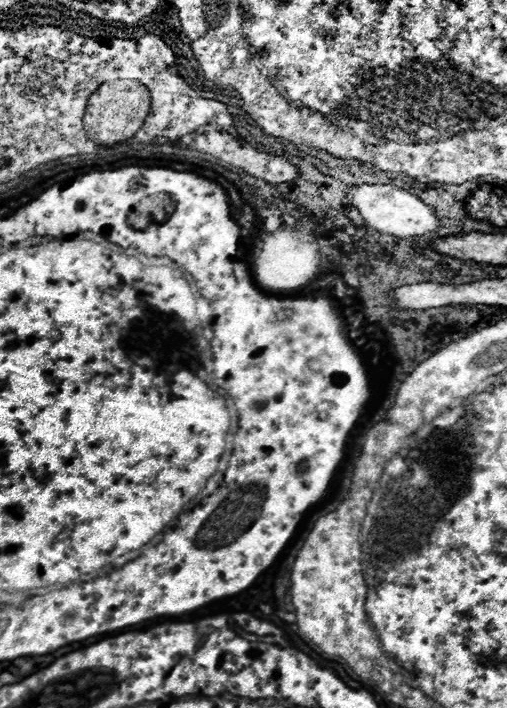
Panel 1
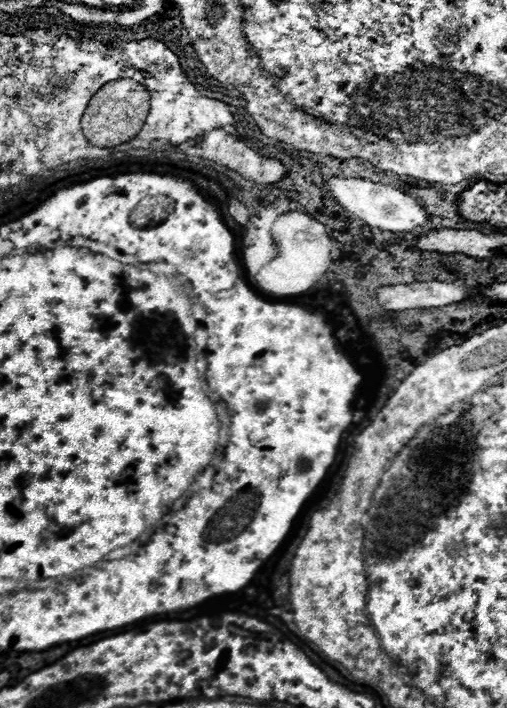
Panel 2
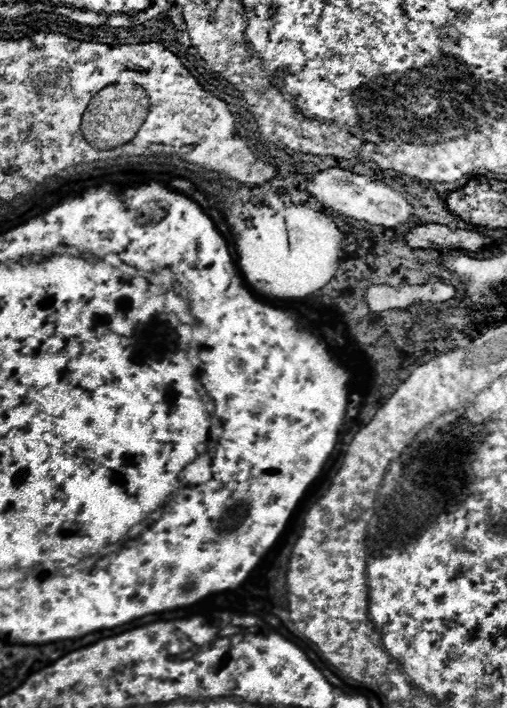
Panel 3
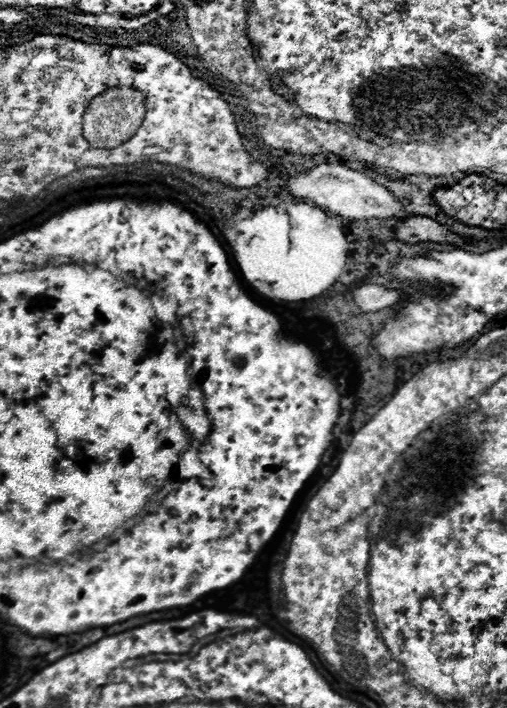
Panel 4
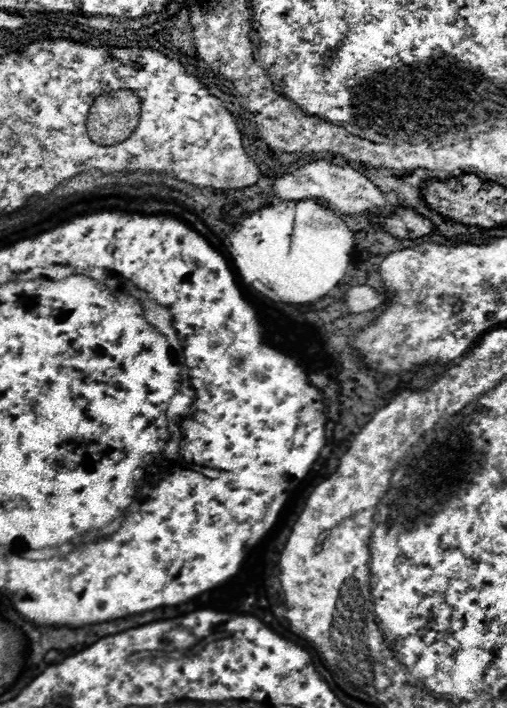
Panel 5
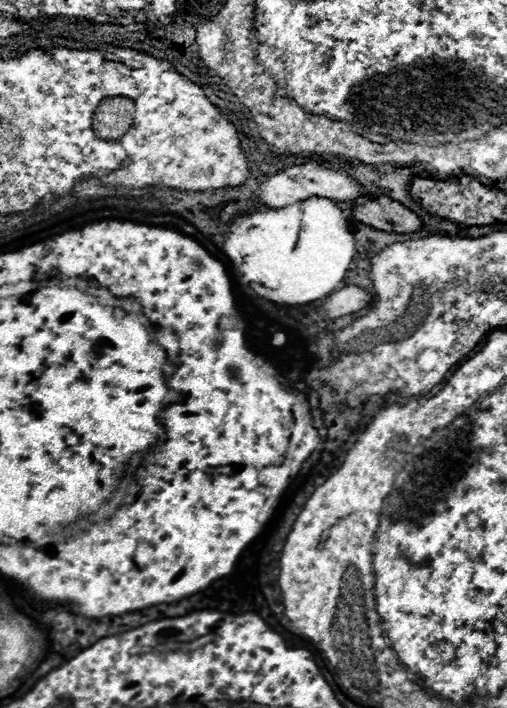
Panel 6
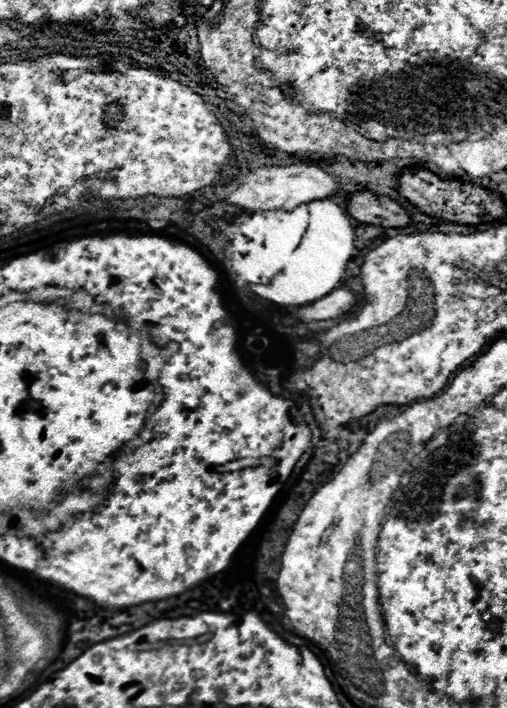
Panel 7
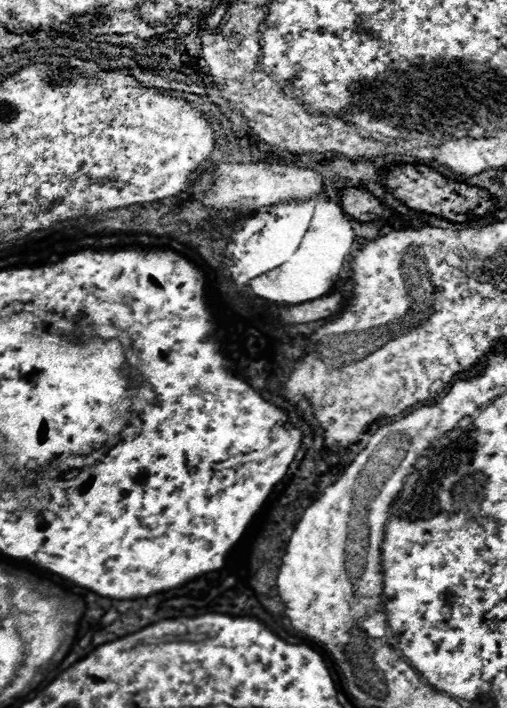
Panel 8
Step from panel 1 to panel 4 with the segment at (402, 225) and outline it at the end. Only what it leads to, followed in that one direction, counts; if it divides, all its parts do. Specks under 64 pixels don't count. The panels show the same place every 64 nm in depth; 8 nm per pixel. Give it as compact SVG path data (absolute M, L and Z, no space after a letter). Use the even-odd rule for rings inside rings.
M320 164L310 168L308 172L296 174L292 176L286 186L284 186L294 198L308 198L314 204L322 206L324 210L344 216L344 218L352 218L352 220L368 220L368 218L402 218L404 210L400 206L400 202L378 182L374 182L372 178L364 176L362 172L356 172L348 166L342 164Z

